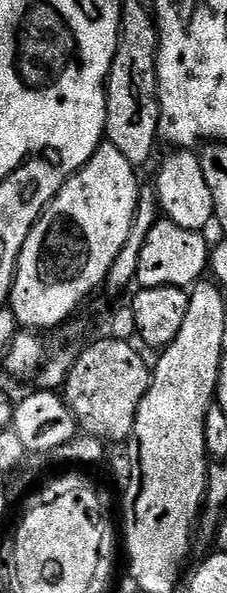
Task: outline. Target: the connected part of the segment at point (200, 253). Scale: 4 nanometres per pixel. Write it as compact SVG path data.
M167 218L157 219L138 256L135 283L140 288L174 286L185 290L201 283L200 275L209 271L210 243L204 235L203 231L186 230Z

